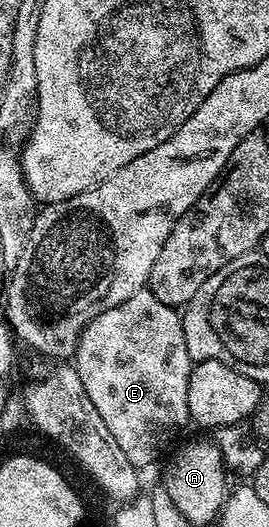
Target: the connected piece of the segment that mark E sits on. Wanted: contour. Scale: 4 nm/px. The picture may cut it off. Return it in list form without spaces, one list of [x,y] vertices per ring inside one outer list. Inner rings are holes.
[[[147,288],[123,300],[123,304],[115,304],[115,308],[99,312],[99,316],[95,316],[95,320],[91,320],[87,328],[83,328],[77,341],[75,367],[85,391],[117,445],[130,464],[138,470],[145,470],[162,453],[163,456],[173,436],[186,423],[190,423],[187,384],[194,365],[187,352],[181,314],[174,307],[163,304],[163,300],[156,298]]]

